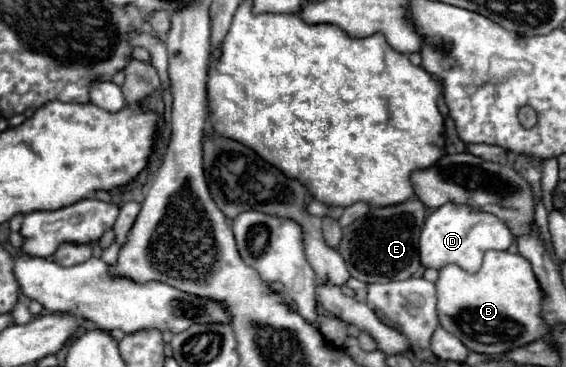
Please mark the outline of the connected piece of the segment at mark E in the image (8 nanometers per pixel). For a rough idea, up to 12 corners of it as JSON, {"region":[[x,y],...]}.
{"region":[[418,198],[346,226],[338,252],[364,284],[420,268]]}

